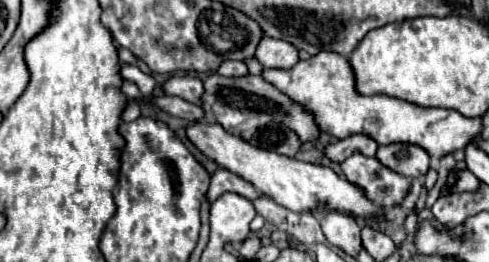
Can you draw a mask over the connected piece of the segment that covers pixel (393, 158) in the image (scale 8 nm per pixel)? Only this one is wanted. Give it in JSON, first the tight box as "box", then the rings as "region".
{"box":[377,143,429,177],"region":[[[391,143],[377,151],[377,159],[403,177],[419,177],[429,171],[429,153],[411,143]]]}

